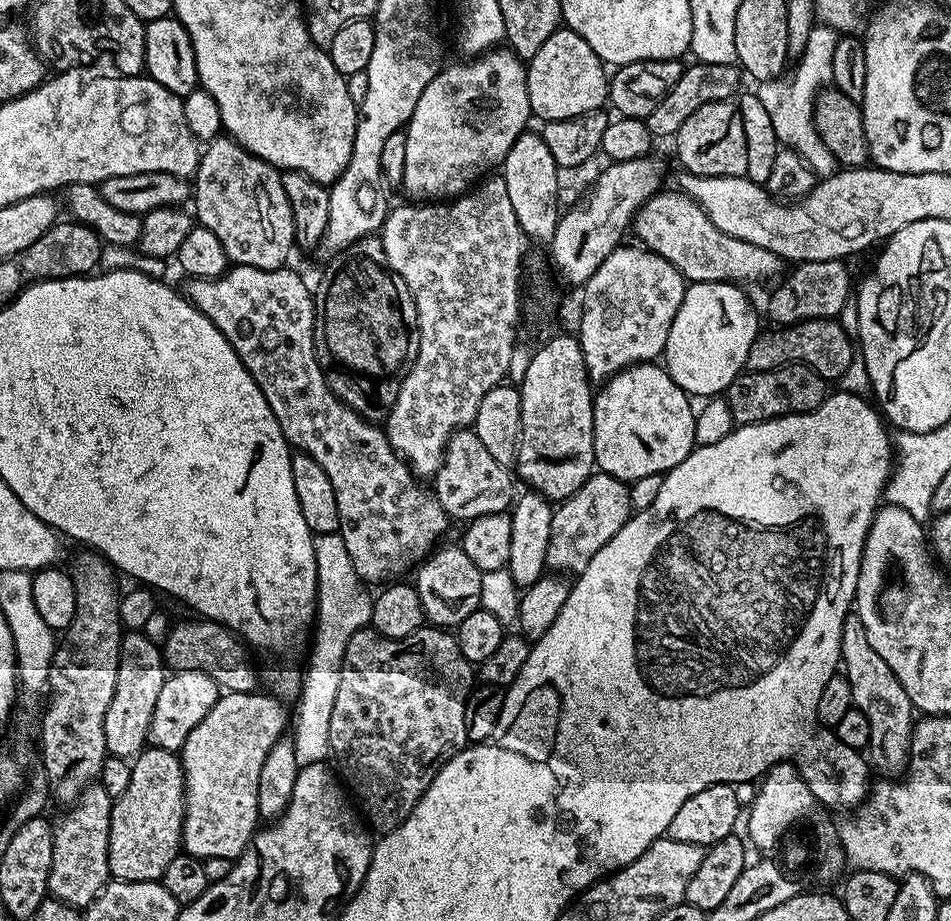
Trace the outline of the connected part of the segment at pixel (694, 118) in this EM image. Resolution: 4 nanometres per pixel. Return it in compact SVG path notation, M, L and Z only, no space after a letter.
M723 100L722 102L710 102L706 106L698 106L686 122L676 131L674 137L676 143L676 156L680 159L680 168L686 172L692 172L695 176L746 176L746 137L742 128L742 118L735 103Z

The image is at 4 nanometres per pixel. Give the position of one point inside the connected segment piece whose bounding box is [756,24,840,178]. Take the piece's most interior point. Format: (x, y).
(789, 103)

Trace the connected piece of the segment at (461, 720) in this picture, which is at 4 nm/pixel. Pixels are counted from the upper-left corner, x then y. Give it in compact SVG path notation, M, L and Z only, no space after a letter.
M425 626L397 640L366 627L350 638L330 718L330 752L334 760L336 756L335 767L354 800L356 795L355 803L373 833L393 832L412 813L442 766L469 743L466 702L473 687L473 665L462 658L455 635L443 627Z

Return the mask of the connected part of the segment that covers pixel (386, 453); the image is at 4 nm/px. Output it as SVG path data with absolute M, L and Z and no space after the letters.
M238 264L229 267L227 272L214 278L198 278L193 276L185 279L182 285L182 291L187 296L195 308L202 310L202 314L206 314L206 318L210 318L210 322L214 322L214 326L218 326L218 330L222 330L222 334L226 338L226 342L230 342L230 346L234 346L234 350L238 354L238 358L242 358L242 362L246 366L248 373L254 378L254 382L258 382L258 386L262 390L262 394L266 398L266 402L270 402L270 410L274 410L274 418L278 418L278 426L282 426L282 434L287 438L289 445L297 452L305 452L310 454L310 458L314 458L314 462L318 462L318 466L322 466L322 470L326 470L326 475L330 477L330 486L334 486L334 498L338 498L338 514L340 515L340 537L342 542L346 542L346 551L350 553L350 562L354 562L354 570L359 574L361 581L368 580L384 580L383 582L392 582L407 570L411 564L419 565L441 543L440 532L444 532L450 525L450 518L445 514L444 507L438 502L438 498L431 492L423 492L420 489L421 481L412 475L412 469L404 463L404 459L396 455L396 451L390 446L387 431L383 427L377 426L373 421L364 419L354 410L350 410L350 406L346 406L339 396L335 396L330 390L330 386L324 377L324 371L320 369L320 364L316 361L316 306L314 303L314 292L304 285L304 280L296 272L291 272L291 267L285 266L275 268L274 270L262 270L254 266L246 266Z

